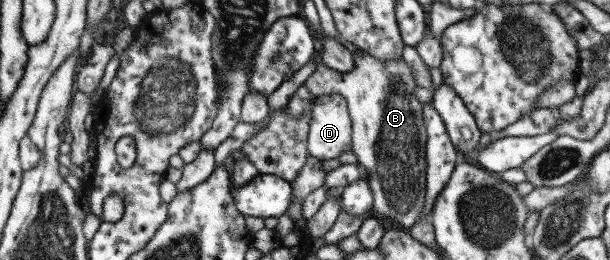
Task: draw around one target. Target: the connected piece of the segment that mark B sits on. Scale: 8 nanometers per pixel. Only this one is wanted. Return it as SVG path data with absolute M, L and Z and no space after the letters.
M358 49L352 54L353 64L349 72L337 72L323 63L316 64L315 70L306 76L306 89L317 98L329 93L339 94L346 102L346 110L351 122L350 151L356 156L357 166L363 175L369 190L372 192L372 208L377 218L387 218L389 222L397 222L403 229L409 229L420 216L426 192L426 161L425 144L426 132L423 126L421 104L413 96L415 78L409 66L402 59L380 61L371 53Z

